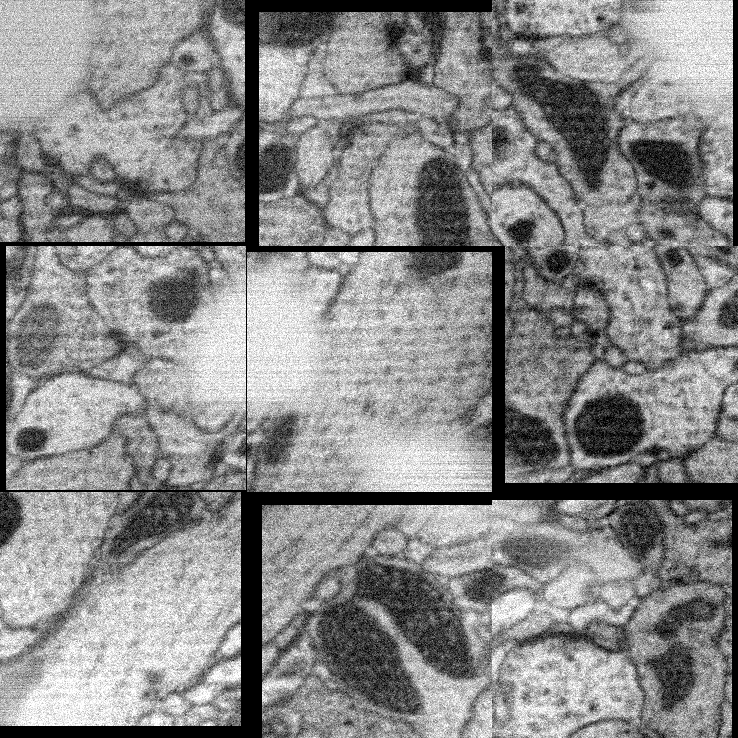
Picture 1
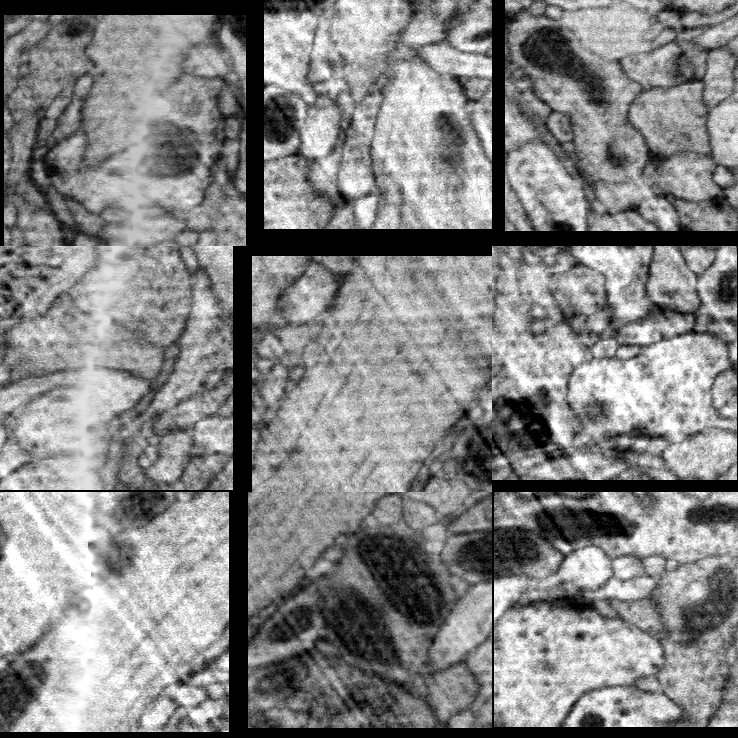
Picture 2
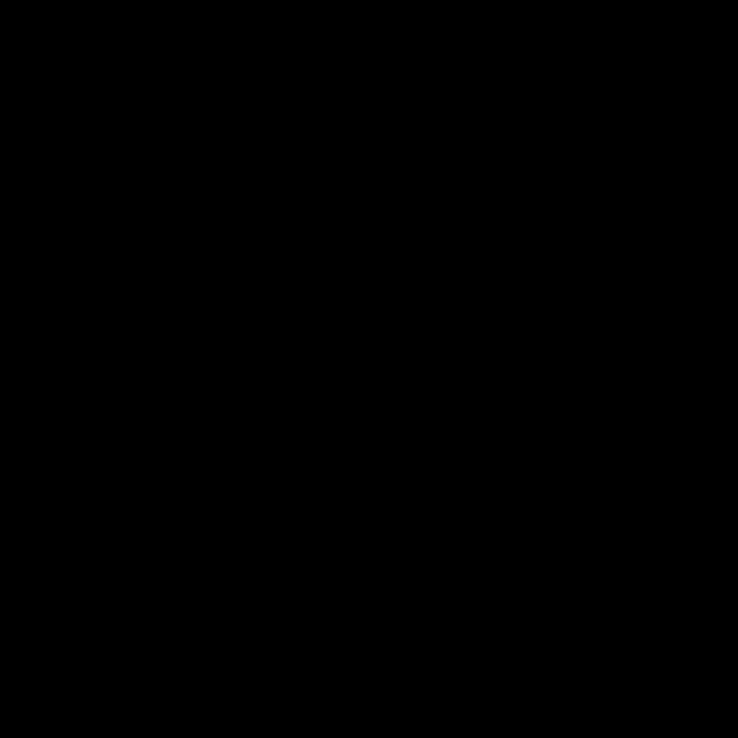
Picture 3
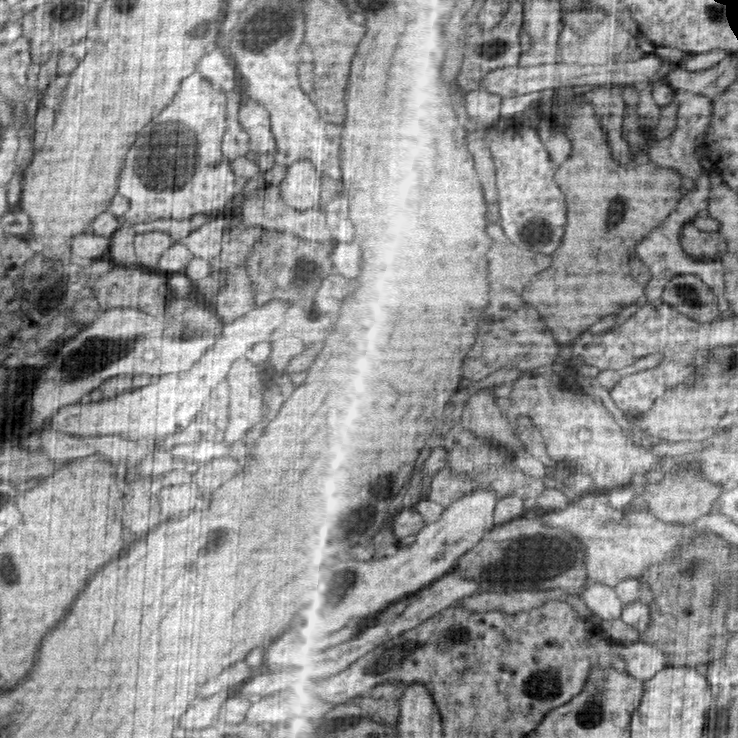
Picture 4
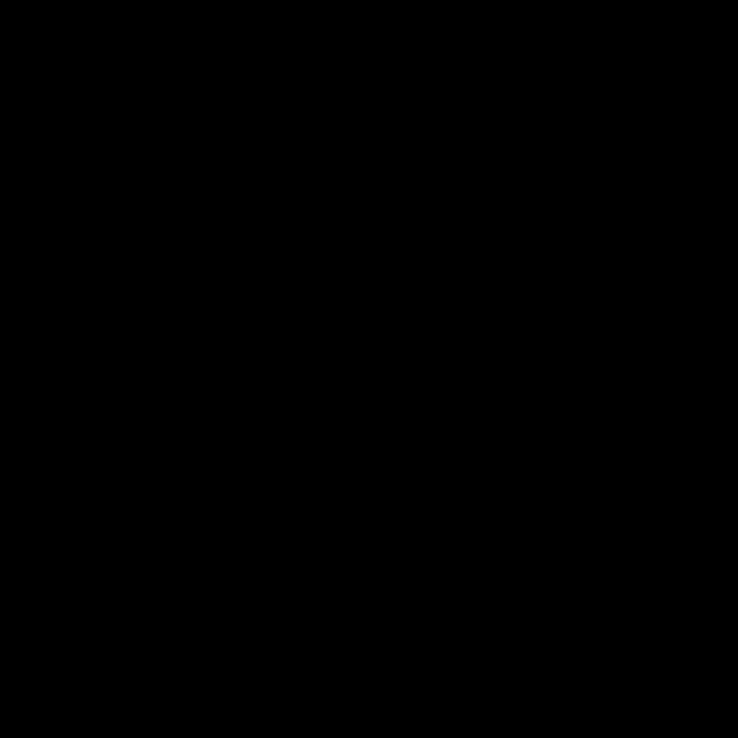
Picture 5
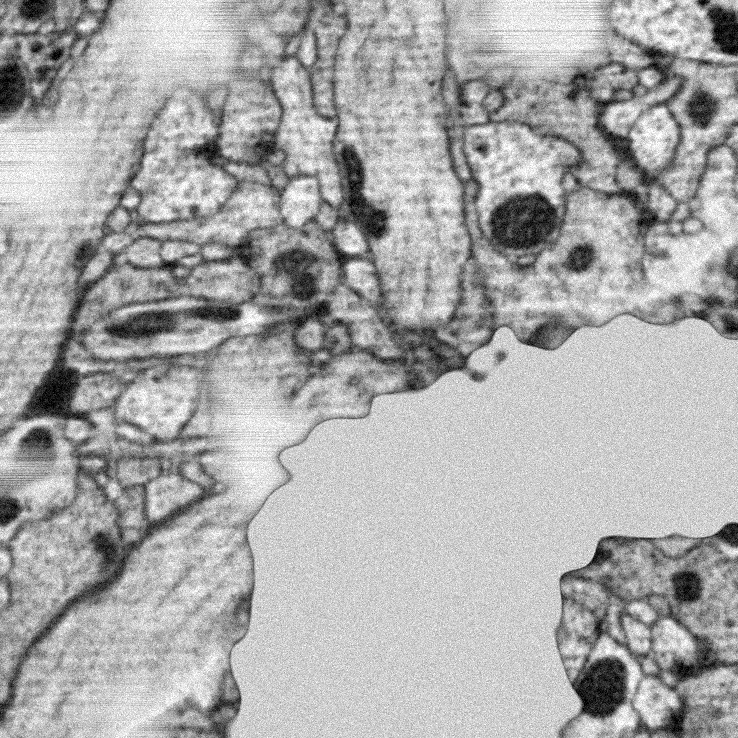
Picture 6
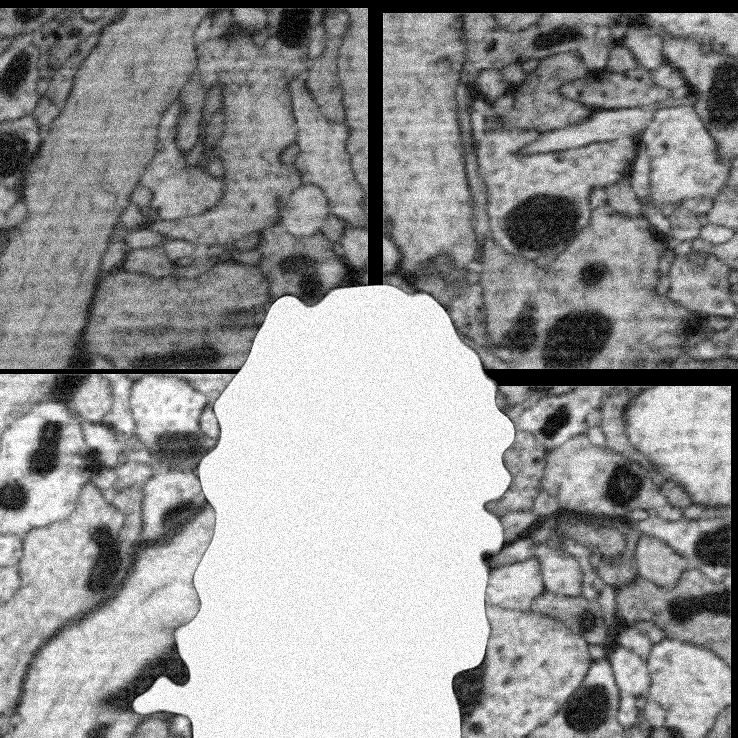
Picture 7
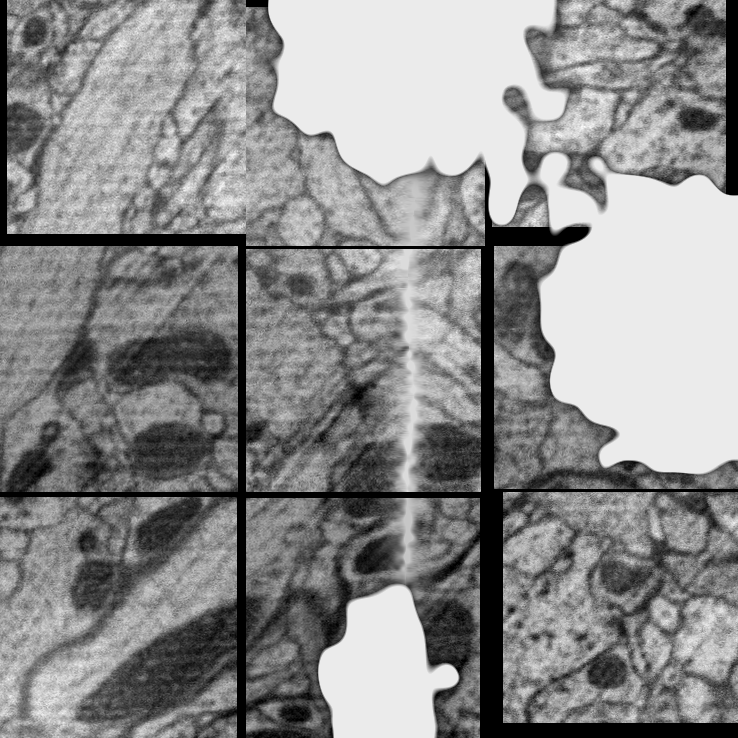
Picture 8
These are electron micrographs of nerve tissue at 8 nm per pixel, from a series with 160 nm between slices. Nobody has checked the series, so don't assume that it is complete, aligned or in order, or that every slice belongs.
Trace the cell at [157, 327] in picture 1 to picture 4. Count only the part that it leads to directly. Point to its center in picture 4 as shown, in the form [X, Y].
[123, 287]

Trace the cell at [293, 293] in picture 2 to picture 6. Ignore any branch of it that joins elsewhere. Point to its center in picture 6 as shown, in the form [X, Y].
[160, 401]

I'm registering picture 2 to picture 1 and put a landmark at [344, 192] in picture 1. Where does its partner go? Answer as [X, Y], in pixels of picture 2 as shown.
[351, 152]

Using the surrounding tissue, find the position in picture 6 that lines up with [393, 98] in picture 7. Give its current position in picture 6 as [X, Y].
[373, 91]

